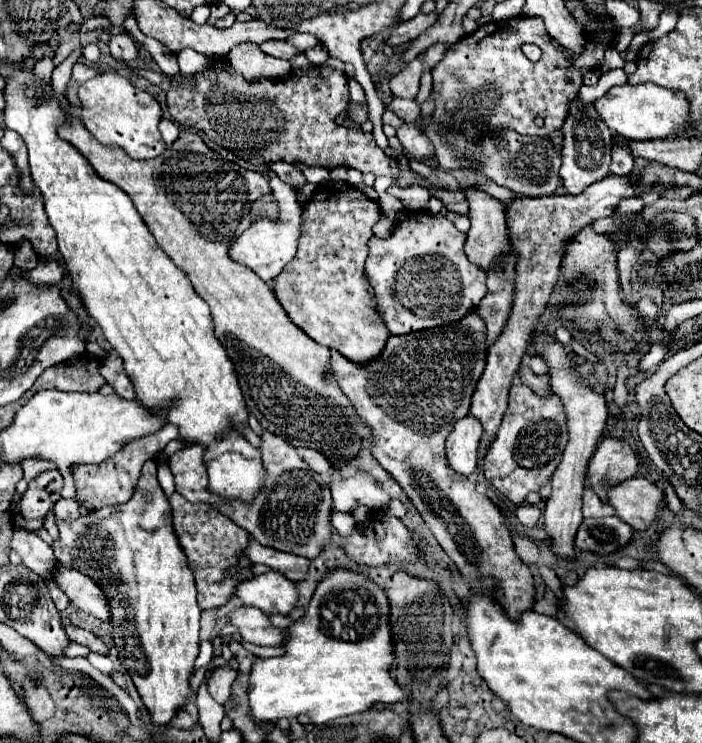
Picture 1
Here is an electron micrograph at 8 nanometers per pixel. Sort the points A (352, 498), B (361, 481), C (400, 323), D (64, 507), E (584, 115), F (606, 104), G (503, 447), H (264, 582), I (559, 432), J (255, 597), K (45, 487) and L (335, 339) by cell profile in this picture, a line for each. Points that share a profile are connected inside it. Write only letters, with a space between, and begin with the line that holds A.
A B
C
D
E
F
G I
H J
K
L

